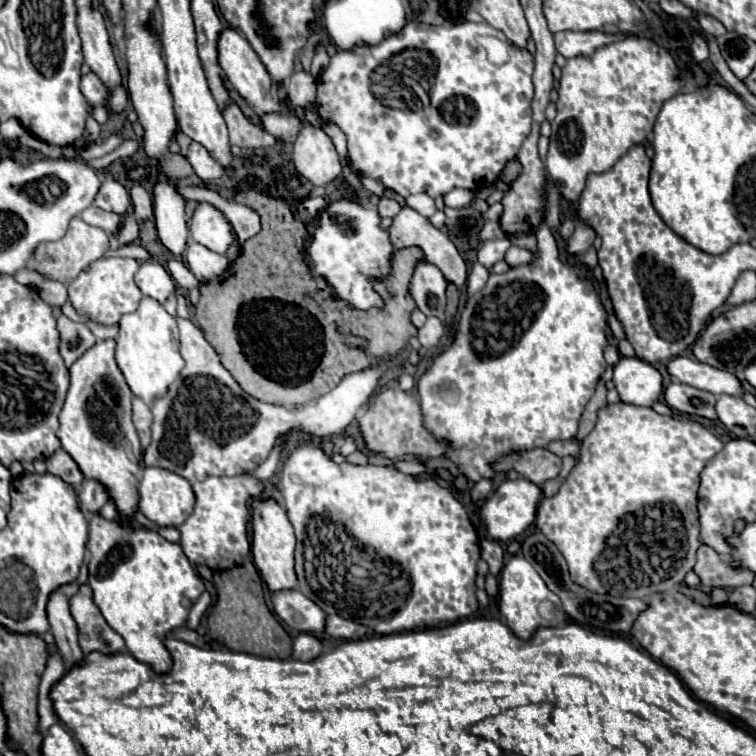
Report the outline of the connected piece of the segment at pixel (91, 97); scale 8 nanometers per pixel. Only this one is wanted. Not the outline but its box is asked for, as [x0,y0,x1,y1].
[80,71,106,107]

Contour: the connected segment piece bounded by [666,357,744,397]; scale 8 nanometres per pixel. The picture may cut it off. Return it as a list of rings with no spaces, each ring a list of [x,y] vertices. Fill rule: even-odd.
[[[674,357],[674,359],[666,361],[666,371],[674,381],[686,383],[686,385],[696,387],[696,389],[710,391],[714,395],[730,393],[730,395],[740,397],[744,391],[742,383],[738,381],[736,375],[726,373],[722,369],[714,369],[714,367],[700,363],[696,359]]]

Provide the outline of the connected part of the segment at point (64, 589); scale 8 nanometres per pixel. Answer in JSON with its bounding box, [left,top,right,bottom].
[46,563,88,667]

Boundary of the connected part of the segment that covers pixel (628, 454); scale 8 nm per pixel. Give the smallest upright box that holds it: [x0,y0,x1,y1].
[536,401,724,599]

